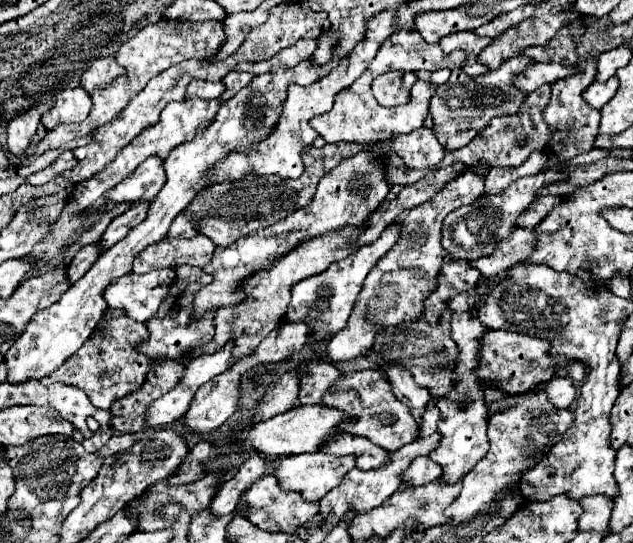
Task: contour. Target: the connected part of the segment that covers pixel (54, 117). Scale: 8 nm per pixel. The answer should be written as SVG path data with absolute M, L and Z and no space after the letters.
M82 87L64 89L56 95L54 107L42 115L42 125L52 131L58 123L82 123L90 113L92 99Z

